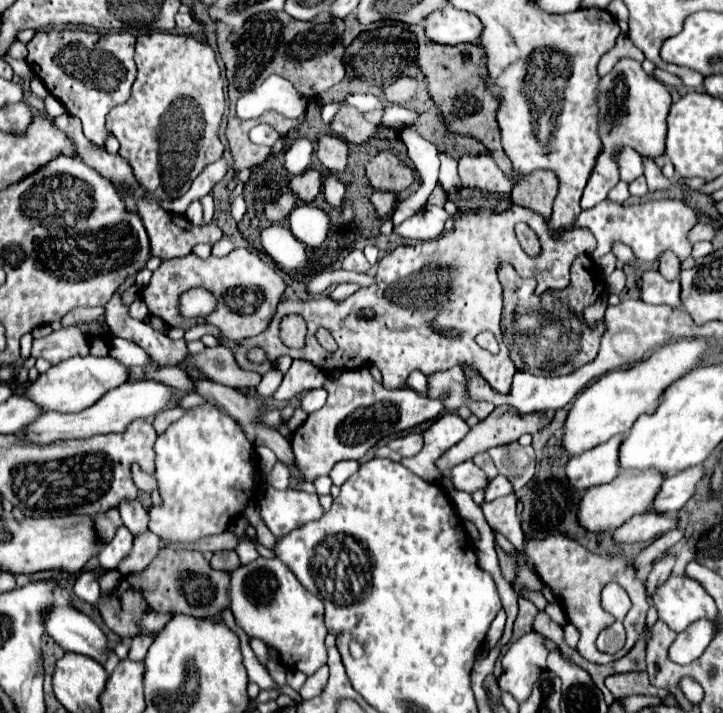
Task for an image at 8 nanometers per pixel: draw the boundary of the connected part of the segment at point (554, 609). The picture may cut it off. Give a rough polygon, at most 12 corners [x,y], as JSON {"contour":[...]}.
{"contour":[[558,602],[546,608],[546,614],[562,628],[568,624]]}

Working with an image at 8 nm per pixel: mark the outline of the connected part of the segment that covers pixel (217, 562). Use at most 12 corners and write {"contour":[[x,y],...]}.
{"contour":[[234,550],[214,552],[210,566],[232,570],[240,564]]}

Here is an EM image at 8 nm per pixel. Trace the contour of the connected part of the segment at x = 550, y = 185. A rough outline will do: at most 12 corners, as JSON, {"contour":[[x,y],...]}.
{"contour":[[554,172],[524,176],[510,198],[544,218],[558,194]]}

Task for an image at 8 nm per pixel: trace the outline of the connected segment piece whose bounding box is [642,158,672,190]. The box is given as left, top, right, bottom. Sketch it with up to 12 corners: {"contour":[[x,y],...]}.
{"contour":[[642,158],[650,190],[666,190],[672,182],[652,158]]}

